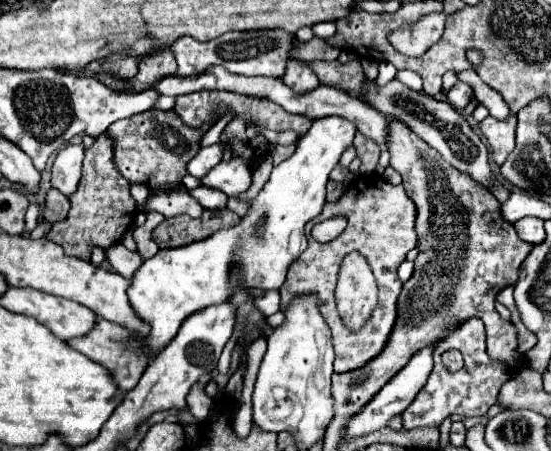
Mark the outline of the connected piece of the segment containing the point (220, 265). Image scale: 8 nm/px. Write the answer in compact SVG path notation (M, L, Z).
M323 117L313 121L311 129L299 137L295 153L279 163L265 187L259 191L255 199L251 199L249 211L241 217L241 221L231 227L231 229L221 229L213 237L207 237L205 241L195 241L193 245L177 247L177 249L163 249L155 257L147 259L141 269L137 271L137 277L133 277L131 287L129 287L129 301L135 313L151 325L151 335L149 337L137 337L141 339L151 351L163 349L179 331L183 321L201 311L207 309L209 305L219 305L229 301L233 295L233 285L231 277L237 275L239 285L245 289L279 289L285 281L285 273L289 265L307 249L307 237L303 233L303 227L307 221L311 221L315 215L321 213L325 205L325 185L329 181L331 169L339 163L341 153L353 143L353 137L357 133L357 127L351 121L345 121L343 117Z

